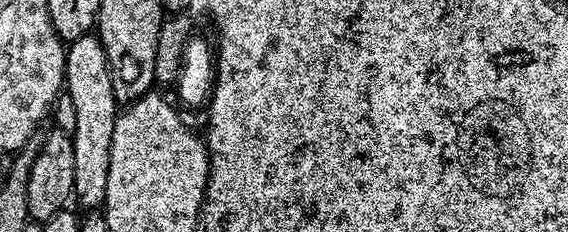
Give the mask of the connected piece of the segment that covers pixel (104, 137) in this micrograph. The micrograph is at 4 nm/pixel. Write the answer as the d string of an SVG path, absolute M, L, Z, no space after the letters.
M88 34L70 41L66 45L67 61L65 62L65 92L73 98L73 106L77 113L77 126L71 136L73 142L73 193L74 203L79 203L83 210L99 210L103 208L105 186L109 182L109 150L113 142L113 126L117 115L117 101L113 94L111 71L107 65L107 55L98 35Z

